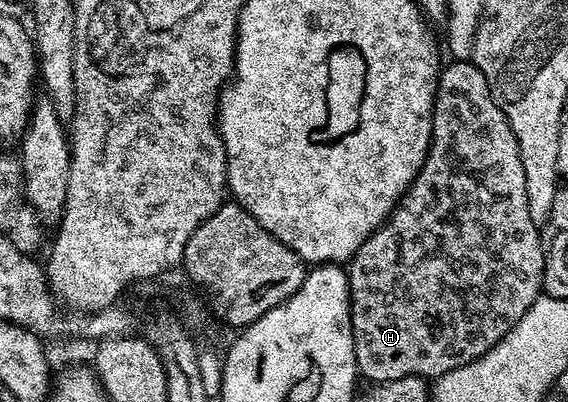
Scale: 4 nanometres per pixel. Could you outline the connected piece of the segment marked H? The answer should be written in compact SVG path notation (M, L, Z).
M469 59L454 60L447 68L445 65L438 74L438 94L434 97L434 135L430 137L430 153L426 156L417 178L406 189L405 196L398 201L386 223L362 243L360 250L356 250L356 254L348 262L350 321L354 357L361 379L370 380L366 382L385 382L409 376L437 378L480 359L485 352L497 346L518 325L520 318L524 318L526 311L538 301L542 292L545 257L544 240L540 235L539 225L534 224L532 214L528 214L524 162L520 158L516 134L512 134L508 118L500 110L500 106L496 106L484 74L480 74L480 70Z

